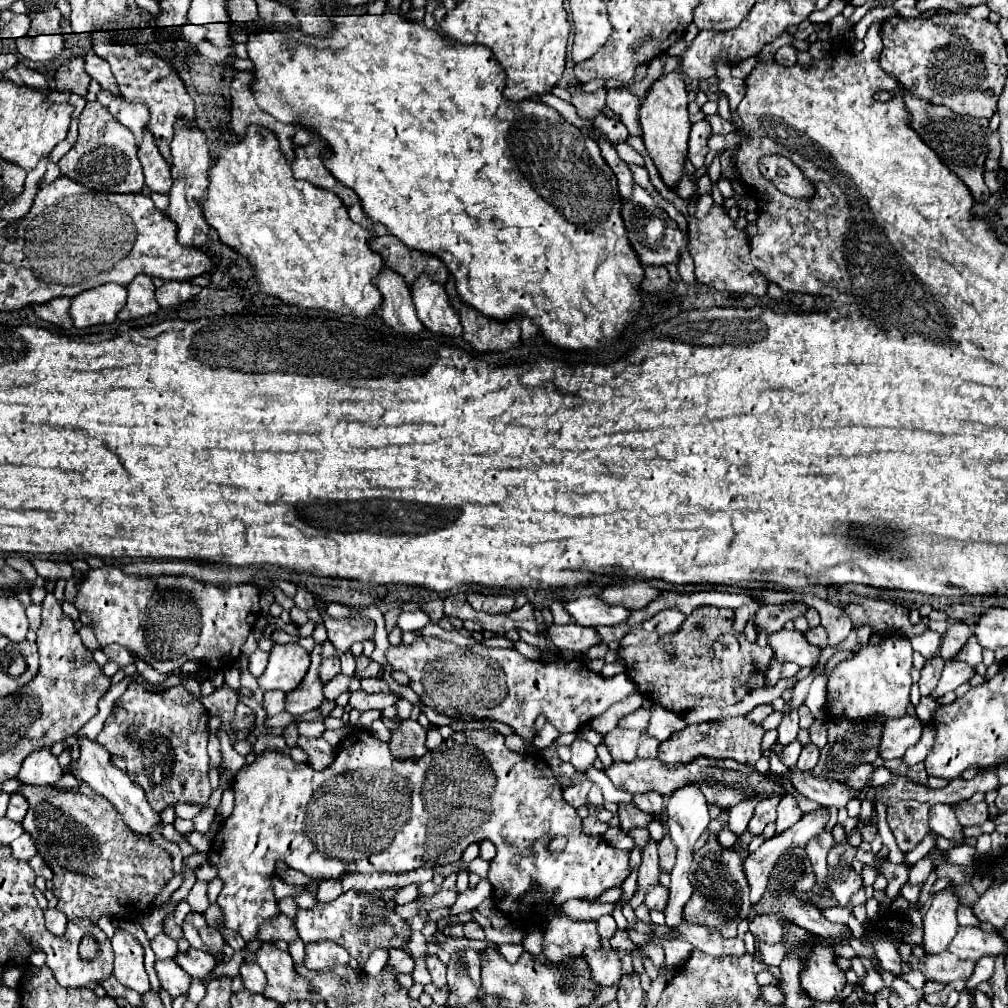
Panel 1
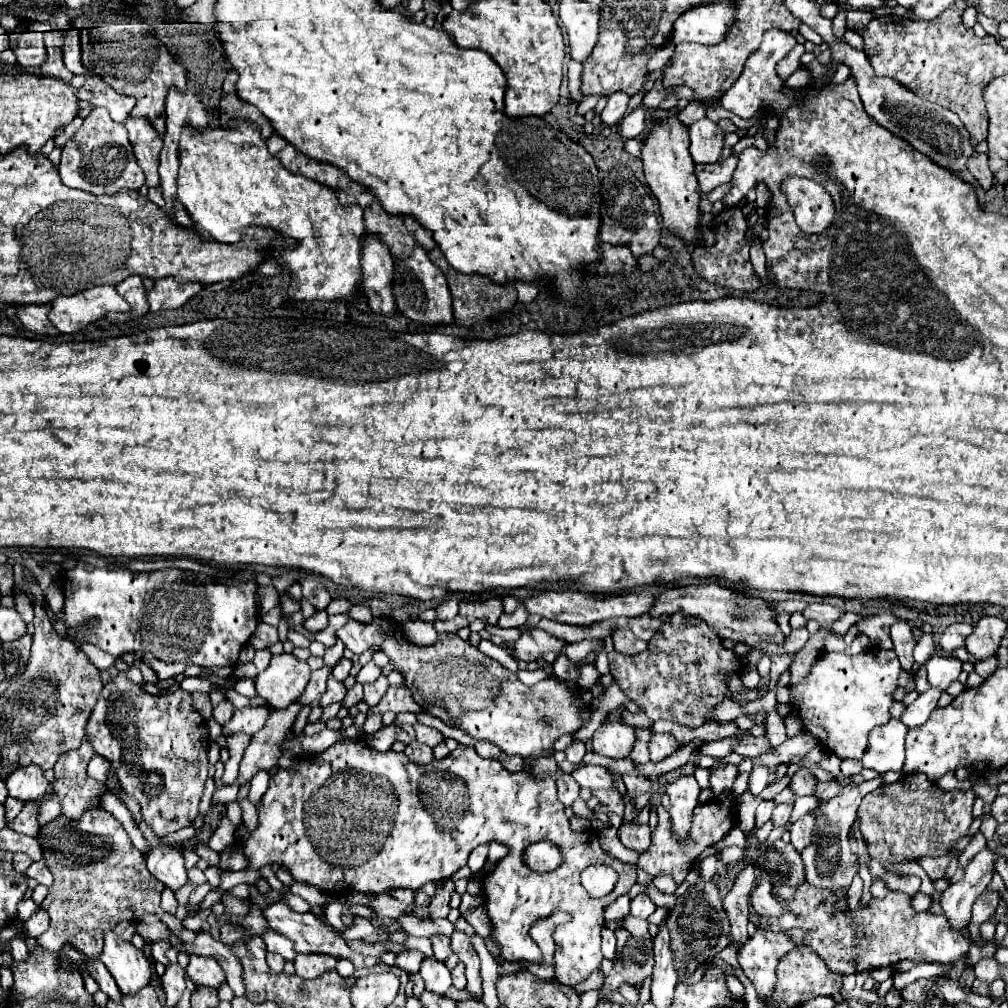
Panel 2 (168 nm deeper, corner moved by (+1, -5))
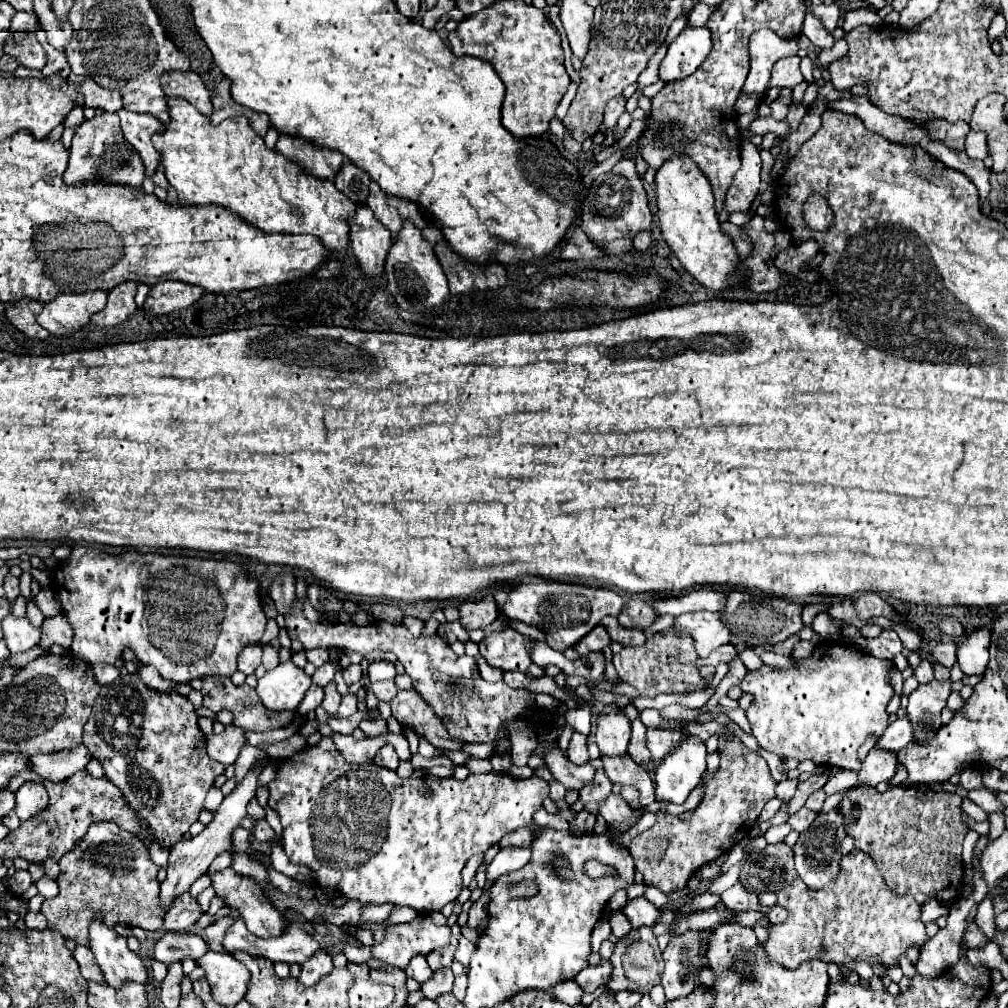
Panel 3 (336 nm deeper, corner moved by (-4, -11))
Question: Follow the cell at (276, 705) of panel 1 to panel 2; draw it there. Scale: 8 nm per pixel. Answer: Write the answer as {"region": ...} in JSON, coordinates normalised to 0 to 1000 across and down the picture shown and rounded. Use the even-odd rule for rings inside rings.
{"region":[[[242,701],[242,703],[232,703],[232,709],[226,717],[220,719],[220,729],[228,731],[234,727],[244,727],[250,729],[262,721],[266,713],[264,701]]]}

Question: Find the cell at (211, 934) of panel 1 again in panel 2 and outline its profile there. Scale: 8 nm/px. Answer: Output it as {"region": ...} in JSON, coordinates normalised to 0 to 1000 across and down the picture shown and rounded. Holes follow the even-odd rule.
{"region":[[[89,803],[75,816],[60,809],[56,814],[42,820],[38,836],[54,868],[54,876],[40,898],[50,908],[50,922],[38,930],[44,941],[60,943],[63,936],[69,934],[83,947],[97,949],[105,922],[113,922],[119,914],[137,914],[147,906],[165,916],[180,933],[189,935],[194,931],[195,926],[185,922],[180,913],[161,904],[159,888],[163,876],[147,866],[143,848],[131,838],[121,816],[105,803]]]}

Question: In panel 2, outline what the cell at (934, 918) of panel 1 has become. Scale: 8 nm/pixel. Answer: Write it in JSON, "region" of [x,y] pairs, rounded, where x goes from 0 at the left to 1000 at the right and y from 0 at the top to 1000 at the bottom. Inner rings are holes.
{"region":[[[980,840],[970,844],[966,852],[958,858],[956,870],[950,876],[944,876],[935,886],[935,902],[937,910],[944,918],[946,924],[958,920],[962,916],[962,902],[968,894],[968,890],[980,880],[986,868],[986,856],[990,854],[990,848],[982,844]]]}

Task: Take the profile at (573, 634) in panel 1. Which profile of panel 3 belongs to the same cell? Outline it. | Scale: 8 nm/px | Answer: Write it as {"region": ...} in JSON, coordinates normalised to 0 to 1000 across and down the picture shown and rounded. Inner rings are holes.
{"region":[[[501,624],[477,636],[477,650],[485,656],[485,660],[495,662],[499,666],[523,668],[527,660],[529,640],[531,640],[529,632],[517,630],[511,624]]]}

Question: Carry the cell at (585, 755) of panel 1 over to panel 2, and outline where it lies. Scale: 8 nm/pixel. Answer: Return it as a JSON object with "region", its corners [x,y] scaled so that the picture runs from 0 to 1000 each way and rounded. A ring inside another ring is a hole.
{"region":[[[569,733],[567,735],[567,739],[565,741],[562,741],[562,753],[565,755],[565,757],[569,757],[569,759],[573,759],[577,753],[579,753],[579,747],[581,747],[581,741],[579,741],[579,737],[577,735],[573,735],[573,733]]]}

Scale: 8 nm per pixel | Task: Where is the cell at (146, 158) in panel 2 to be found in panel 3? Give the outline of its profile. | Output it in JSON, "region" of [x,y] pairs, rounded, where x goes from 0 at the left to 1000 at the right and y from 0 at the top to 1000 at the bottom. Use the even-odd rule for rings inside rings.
{"region":[[[124,106],[120,110],[116,110],[116,114],[120,116],[122,136],[138,150],[138,154],[144,162],[144,174],[150,178],[154,174],[156,166],[160,164],[160,154],[156,152],[150,136],[154,132],[162,132],[164,124],[158,118],[152,118],[152,114],[132,112]]]}

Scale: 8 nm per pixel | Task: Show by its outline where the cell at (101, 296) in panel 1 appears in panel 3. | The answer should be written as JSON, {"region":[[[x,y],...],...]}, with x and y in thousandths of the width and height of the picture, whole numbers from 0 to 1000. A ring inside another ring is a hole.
{"region":[[[86,289],[86,291],[64,291],[53,297],[53,301],[45,301],[37,318],[51,330],[51,332],[70,332],[90,320],[90,314],[98,311],[106,301],[106,289]]]}

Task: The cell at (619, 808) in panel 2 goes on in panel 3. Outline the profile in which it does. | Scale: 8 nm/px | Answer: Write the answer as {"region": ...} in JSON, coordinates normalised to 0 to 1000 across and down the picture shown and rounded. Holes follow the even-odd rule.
{"region":[[[594,761],[588,777],[584,777],[584,781],[578,781],[574,785],[574,793],[578,797],[586,797],[586,795],[596,797],[596,795],[600,795],[604,791],[604,787],[606,787],[606,775],[602,773],[598,761]]]}

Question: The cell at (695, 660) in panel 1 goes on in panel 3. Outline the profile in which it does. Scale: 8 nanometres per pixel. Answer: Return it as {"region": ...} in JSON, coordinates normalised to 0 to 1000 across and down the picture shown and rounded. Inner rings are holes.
{"region":[[[670,624],[650,628],[638,642],[620,642],[616,648],[608,650],[608,660],[616,676],[628,680],[636,691],[650,691],[654,688],[688,688],[701,684],[703,676],[693,668],[689,656],[691,646],[688,640],[688,632]]]}

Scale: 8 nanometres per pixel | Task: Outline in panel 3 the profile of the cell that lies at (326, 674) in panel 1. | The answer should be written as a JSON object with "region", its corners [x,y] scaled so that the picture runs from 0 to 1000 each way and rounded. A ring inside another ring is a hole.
{"region":[[[309,680],[307,682],[307,686],[303,688],[303,691],[301,691],[301,695],[297,697],[297,701],[295,701],[295,705],[297,705],[297,709],[305,709],[307,705],[311,705],[311,703],[314,703],[316,699],[318,699],[318,695],[320,695],[320,682],[316,682],[316,680]]]}

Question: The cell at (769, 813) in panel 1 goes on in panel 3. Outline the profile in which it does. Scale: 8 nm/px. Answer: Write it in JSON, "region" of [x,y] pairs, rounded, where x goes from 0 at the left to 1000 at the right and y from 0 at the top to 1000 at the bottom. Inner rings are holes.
{"region":[[[765,793],[759,801],[757,801],[757,805],[755,805],[755,809],[753,809],[753,813],[751,813],[751,816],[757,816],[757,814],[763,814],[765,811],[769,811],[769,807],[775,803],[775,793]]]}

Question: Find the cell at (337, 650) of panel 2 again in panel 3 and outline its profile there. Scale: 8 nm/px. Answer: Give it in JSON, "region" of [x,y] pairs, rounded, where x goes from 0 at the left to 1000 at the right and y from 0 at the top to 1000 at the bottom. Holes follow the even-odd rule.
{"region":[[[324,656],[320,662],[316,662],[316,664],[313,666],[313,670],[311,670],[311,678],[322,682],[324,678],[330,676],[330,672],[332,672],[334,666],[336,666],[336,658],[332,658],[332,656]]]}

